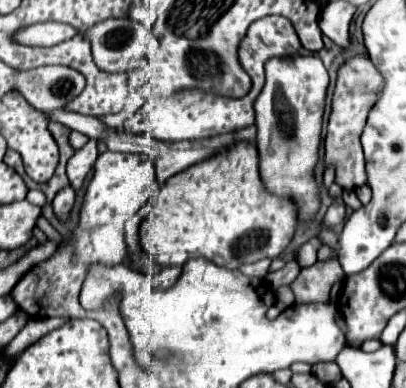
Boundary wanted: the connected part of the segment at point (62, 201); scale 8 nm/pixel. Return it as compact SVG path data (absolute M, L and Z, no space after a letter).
M71 186L63 188L63 192L59 192L53 200L53 212L55 216L65 224L69 220L69 214L71 214L71 208L73 208L73 202L75 202L75 192Z

